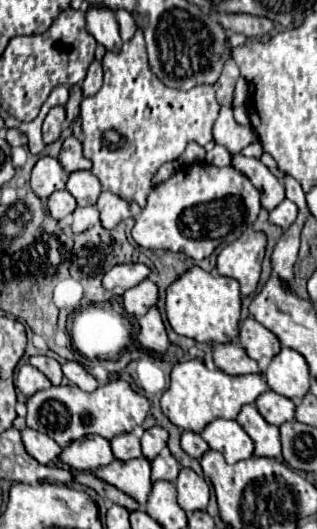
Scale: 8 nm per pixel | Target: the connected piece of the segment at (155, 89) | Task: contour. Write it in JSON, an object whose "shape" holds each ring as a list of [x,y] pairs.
{"shape":[[[137,27],[137,31],[135,31],[135,35],[129,39],[129,41],[125,41],[123,43],[123,47],[121,47],[121,51],[107,51],[105,53],[105,57],[103,57],[103,87],[95,93],[95,95],[91,95],[91,97],[85,97],[83,99],[83,103],[81,103],[81,117],[83,117],[83,155],[93,163],[93,169],[91,169],[91,173],[101,181],[101,187],[103,189],[107,189],[107,191],[111,191],[111,193],[115,193],[115,195],[119,195],[121,199],[125,199],[125,201],[129,201],[129,203],[137,203],[141,209],[145,209],[145,203],[147,203],[147,195],[149,195],[149,191],[151,191],[151,179],[153,179],[153,175],[157,173],[157,169],[163,165],[163,163],[167,163],[167,161],[175,161],[183,151],[185,151],[185,147],[187,147],[187,143],[191,143],[191,141],[197,141],[199,145],[205,145],[205,143],[209,143],[211,139],[213,139],[213,133],[211,133],[211,127],[213,127],[213,123],[215,123],[215,119],[217,119],[217,115],[219,115],[219,103],[217,103],[217,99],[215,99],[215,91],[213,91],[213,87],[211,85],[197,85],[197,87],[193,87],[193,89],[189,89],[189,91],[181,91],[181,89],[171,89],[171,87],[167,87],[167,85],[163,85],[155,75],[153,75],[153,71],[149,69],[149,61],[147,61],[147,51],[145,51],[145,39],[143,39],[143,31]]]}

